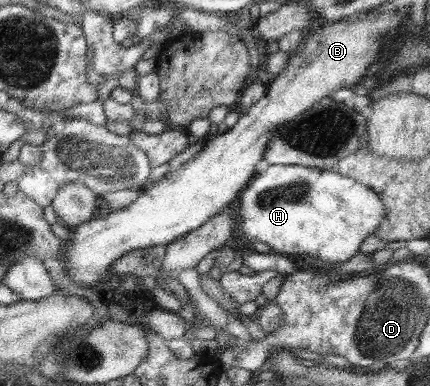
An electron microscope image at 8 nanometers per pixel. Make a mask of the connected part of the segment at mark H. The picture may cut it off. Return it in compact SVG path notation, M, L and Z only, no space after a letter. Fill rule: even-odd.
M272 164L256 172L241 192L236 213L238 226L251 243L262 242L271 248L270 252L285 256L295 253L308 254L326 262L330 267L352 258L362 240L377 230L385 215L384 205L374 191L330 169Z

